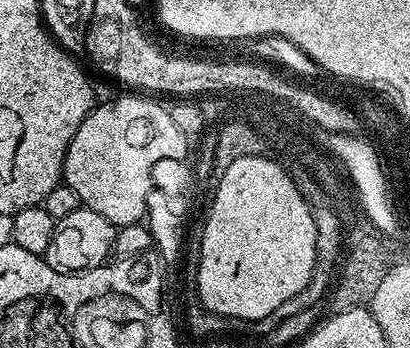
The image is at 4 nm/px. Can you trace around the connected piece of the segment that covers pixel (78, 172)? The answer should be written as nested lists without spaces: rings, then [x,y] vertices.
[[[143,94],[123,96],[112,104],[100,103],[92,108],[91,113],[81,122],[77,134],[73,134],[73,142],[69,142],[67,157],[63,163],[63,180],[77,190],[82,207],[97,210],[101,218],[116,226],[138,224],[147,212],[147,195],[151,192],[151,175],[162,160],[182,161],[188,155],[186,142],[188,137],[174,125],[166,107],[154,104],[154,99]]]

